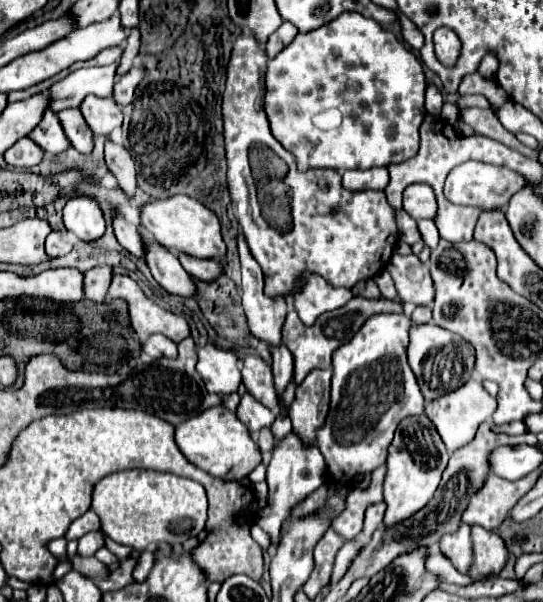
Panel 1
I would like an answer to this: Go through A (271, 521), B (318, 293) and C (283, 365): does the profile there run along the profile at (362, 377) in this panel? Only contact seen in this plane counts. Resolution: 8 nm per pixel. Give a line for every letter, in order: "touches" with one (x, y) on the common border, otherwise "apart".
A: touches (324, 459)
B: apart
C: apart

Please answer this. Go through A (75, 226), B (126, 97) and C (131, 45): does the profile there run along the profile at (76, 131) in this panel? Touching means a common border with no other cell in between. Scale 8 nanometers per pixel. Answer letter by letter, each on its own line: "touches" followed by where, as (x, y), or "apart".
A: apart
B: apart
C: apart

